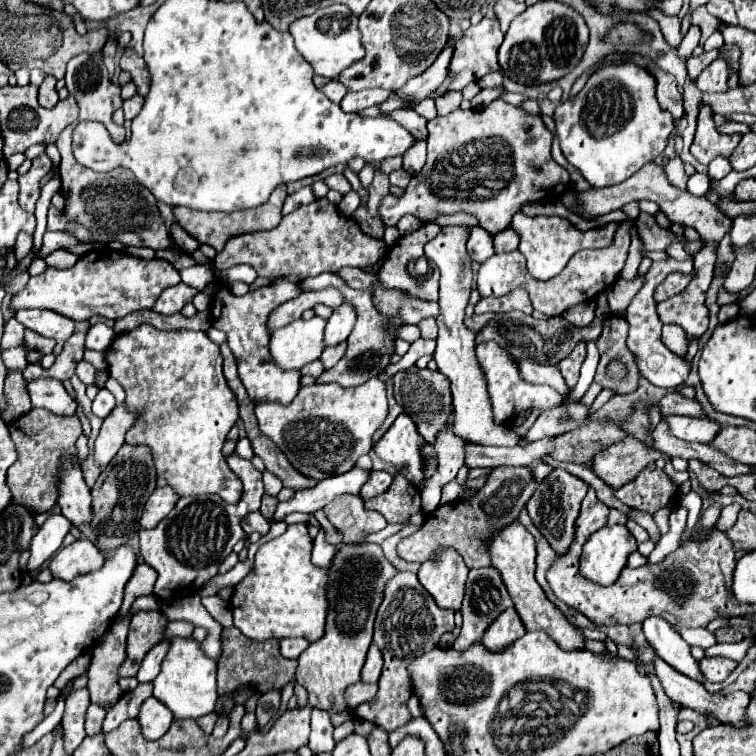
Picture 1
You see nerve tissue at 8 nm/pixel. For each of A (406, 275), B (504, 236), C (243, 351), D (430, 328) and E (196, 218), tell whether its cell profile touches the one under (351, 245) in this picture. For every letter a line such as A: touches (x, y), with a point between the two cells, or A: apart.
A: touches (383, 255)
B: apart
C: touches (286, 280)
D: apart
E: touches (249, 232)

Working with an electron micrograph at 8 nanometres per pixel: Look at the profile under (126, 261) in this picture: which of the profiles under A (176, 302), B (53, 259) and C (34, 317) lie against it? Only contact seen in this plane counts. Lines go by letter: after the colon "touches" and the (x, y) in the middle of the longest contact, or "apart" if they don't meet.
A: touches (162, 292)
B: touches (64, 268)
C: touches (47, 309)

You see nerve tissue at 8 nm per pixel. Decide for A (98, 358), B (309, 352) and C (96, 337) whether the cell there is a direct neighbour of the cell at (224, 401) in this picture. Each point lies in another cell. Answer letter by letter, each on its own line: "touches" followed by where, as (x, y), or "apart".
A: touches (106, 361)
B: apart
C: touches (111, 343)

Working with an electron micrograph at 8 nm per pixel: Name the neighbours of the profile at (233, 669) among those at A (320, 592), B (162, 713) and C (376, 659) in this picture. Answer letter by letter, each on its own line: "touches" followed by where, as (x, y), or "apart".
A: touches (254, 639)
B: apart
C: apart

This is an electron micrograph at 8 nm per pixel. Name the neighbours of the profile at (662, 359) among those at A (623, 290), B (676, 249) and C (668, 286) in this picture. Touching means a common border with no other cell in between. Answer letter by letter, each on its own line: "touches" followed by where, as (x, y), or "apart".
A: touches (635, 293)
B: touches (679, 260)
C: touches (664, 278)

